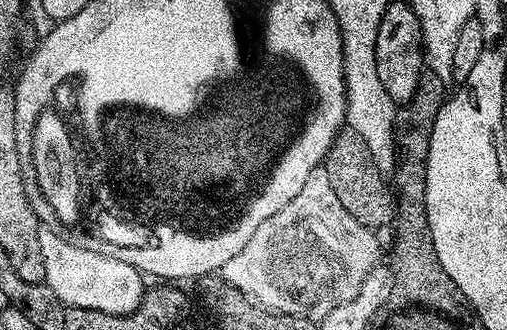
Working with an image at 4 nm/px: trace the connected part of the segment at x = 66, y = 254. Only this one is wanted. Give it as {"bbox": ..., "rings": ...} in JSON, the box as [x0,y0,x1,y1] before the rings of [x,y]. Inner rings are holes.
{"bbox":[44,238,146,314],"rings":[[[48,238],[44,243],[44,259],[46,260],[46,276],[44,282],[62,300],[65,307],[90,308],[107,314],[132,314],[144,305],[146,297],[145,275],[135,270],[130,264],[126,264],[117,258],[111,258],[109,254],[100,253],[99,249],[87,250],[84,246],[75,246],[64,238]]]}

